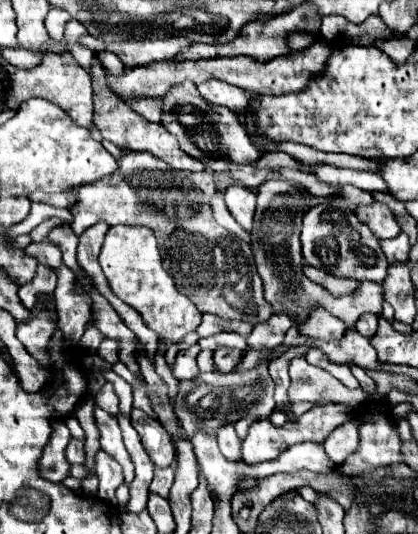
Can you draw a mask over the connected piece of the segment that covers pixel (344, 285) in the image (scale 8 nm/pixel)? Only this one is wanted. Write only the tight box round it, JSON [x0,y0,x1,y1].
[304,267,358,297]

